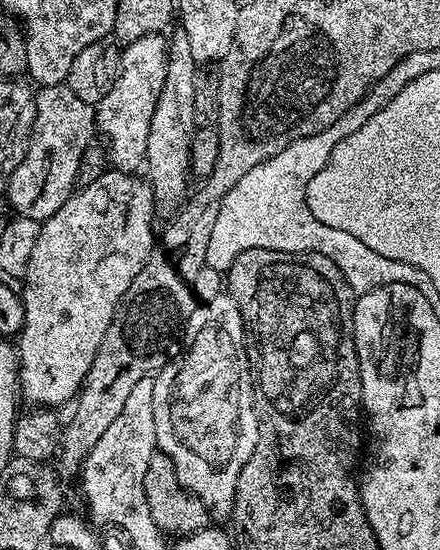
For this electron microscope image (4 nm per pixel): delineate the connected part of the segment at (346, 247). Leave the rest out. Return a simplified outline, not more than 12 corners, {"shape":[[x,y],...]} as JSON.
{"shape":[[272,161],[226,193],[206,245],[227,272],[241,251],[330,257],[356,297],[420,271],[336,229],[314,241],[308,211],[286,209]]}

